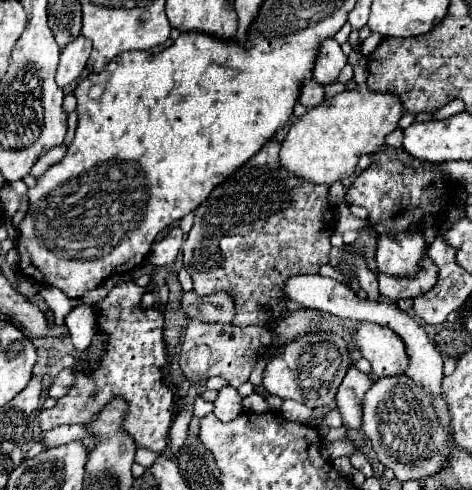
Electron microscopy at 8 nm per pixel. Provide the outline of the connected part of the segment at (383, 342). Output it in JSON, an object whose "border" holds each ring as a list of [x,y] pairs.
{"border":[[[359,322],[351,330],[351,336],[363,358],[371,362],[373,374],[377,378],[397,376],[405,372],[407,352],[405,352],[405,344],[395,332],[379,324]]]}

